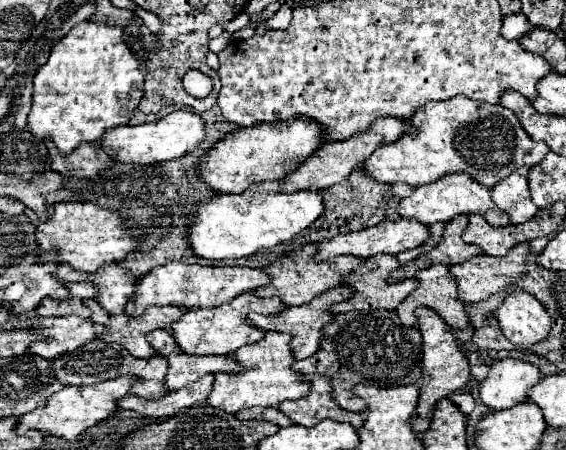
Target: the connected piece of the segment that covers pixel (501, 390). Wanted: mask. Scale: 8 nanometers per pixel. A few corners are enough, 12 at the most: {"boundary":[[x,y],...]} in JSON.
{"boundary":[[502,359],[480,383],[492,411],[528,403],[542,373],[532,363]]}

